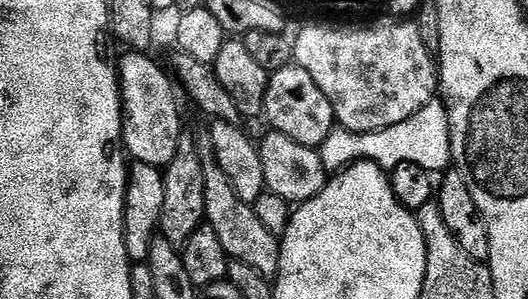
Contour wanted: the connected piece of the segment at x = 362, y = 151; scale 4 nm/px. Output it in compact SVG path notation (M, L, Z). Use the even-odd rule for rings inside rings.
M440 100L426 104L426 108L422 108L422 112L418 112L415 118L373 134L352 134L346 129L337 128L318 149L322 164L329 172L343 172L349 166L363 163L365 160L377 162L385 168L420 166L424 170L444 172L451 167L448 165L453 165L454 162L452 125L448 119L448 107Z

